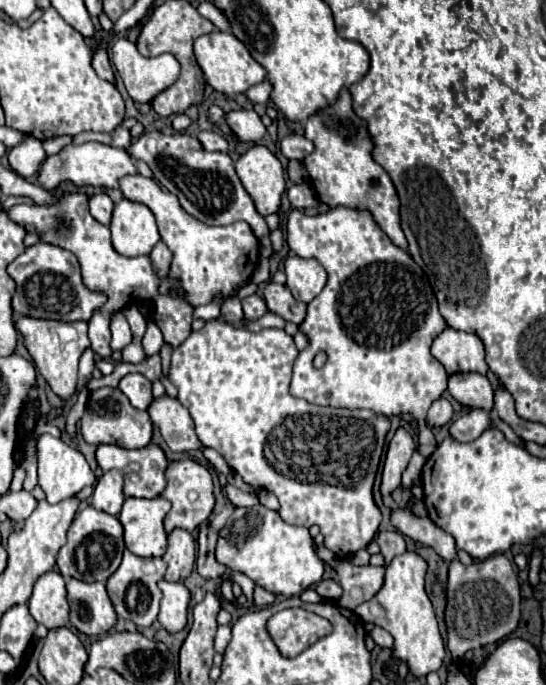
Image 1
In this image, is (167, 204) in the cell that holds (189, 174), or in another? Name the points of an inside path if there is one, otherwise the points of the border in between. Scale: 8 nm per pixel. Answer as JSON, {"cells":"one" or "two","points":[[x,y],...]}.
{"cells":"two","points":[[153,178],[164,190],[175,195],[179,200],[180,206],[192,218],[198,219],[201,223],[205,223],[208,226],[219,226]]}

